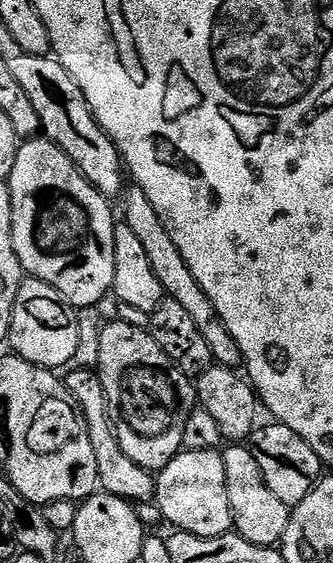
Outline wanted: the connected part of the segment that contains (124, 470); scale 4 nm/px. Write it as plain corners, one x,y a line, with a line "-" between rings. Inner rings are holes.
83,369
71,372
63,381
85,418
87,432
91,436
91,448
95,448
97,481
100,489
104,493
127,498
134,504
142,504
141,502
147,501
148,498
150,501
157,492
154,475
139,468
139,464
135,464
135,460
131,460
131,456
127,456
123,448
119,448
119,440
109,420
109,405
105,402
105,388
101,383
101,375
96,369

